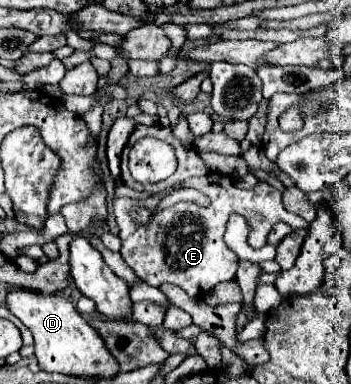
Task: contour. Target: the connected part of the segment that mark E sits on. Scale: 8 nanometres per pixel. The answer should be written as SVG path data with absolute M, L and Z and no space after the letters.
M209 172L199 176L199 190L209 198L209 206L199 206L193 202L179 202L165 210L155 210L149 224L137 224L133 220L135 202L131 198L115 198L113 212L119 226L121 256L127 266L147 284L159 286L171 282L181 286L189 296L199 298L211 292L219 282L235 280L239 268L239 258L225 246L223 232L231 212L239 212L251 224L249 244L255 248L265 246L267 234L277 222L285 222L291 228L307 228L309 224L297 214L283 208L281 192L277 192L267 182L257 182L255 188L237 188L235 182L219 172Z

